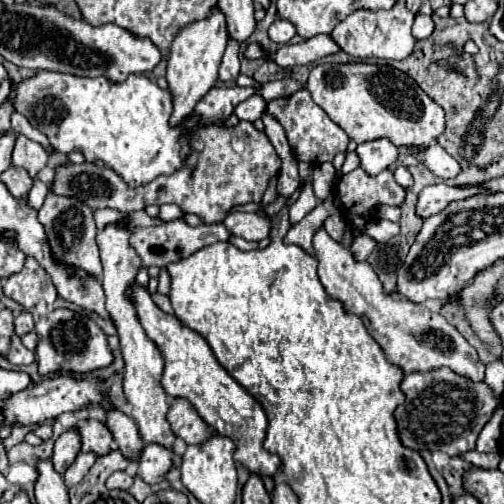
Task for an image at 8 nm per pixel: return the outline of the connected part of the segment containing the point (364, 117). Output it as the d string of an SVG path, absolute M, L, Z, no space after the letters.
M322 63L310 71L306 89L314 103L320 105L356 143L388 137L396 147L424 149L444 129L442 107L434 105L406 73L390 65Z

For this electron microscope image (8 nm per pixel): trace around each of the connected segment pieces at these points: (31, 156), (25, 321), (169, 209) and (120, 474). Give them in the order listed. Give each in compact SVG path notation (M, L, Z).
M18 135L14 153L12 153L12 165L14 167L24 167L30 177L36 177L36 173L48 163L48 153L40 143L30 141L24 135Z
M22 311L16 319L14 319L14 327L16 327L16 333L22 337L30 331L34 331L34 319L32 319L32 313L30 311Z
M162 205L158 217L162 221L174 221L174 219L182 219L184 217L184 211L178 205Z
M116 471L116 473L112 473L110 477L108 477L108 481L106 481L106 487L108 489L130 489L132 487L132 477L130 475L126 475L124 471Z

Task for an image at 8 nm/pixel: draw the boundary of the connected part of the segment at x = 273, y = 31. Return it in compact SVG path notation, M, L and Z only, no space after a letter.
M278 17L278 19L270 25L268 35L270 35L270 39L276 41L278 45L284 45L284 43L288 43L288 41L296 35L296 29L294 29L294 25L292 25L290 21Z

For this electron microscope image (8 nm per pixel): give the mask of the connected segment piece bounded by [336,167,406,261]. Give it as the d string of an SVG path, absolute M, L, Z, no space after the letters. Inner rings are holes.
M358 167L358 169L350 171L350 173L340 175L340 179L336 183L336 197L340 201L342 215L344 215L346 223L350 225L350 229L352 229L352 245L350 245L350 249L352 249L354 257L358 257L358 261L364 261L372 253L372 249L376 247L376 241L370 235L366 235L366 227L368 227L368 223L370 223L376 207L378 205L402 207L402 203L406 199L406 189L400 187L394 181L394 173L390 169L382 171L376 177L370 177L362 167Z

